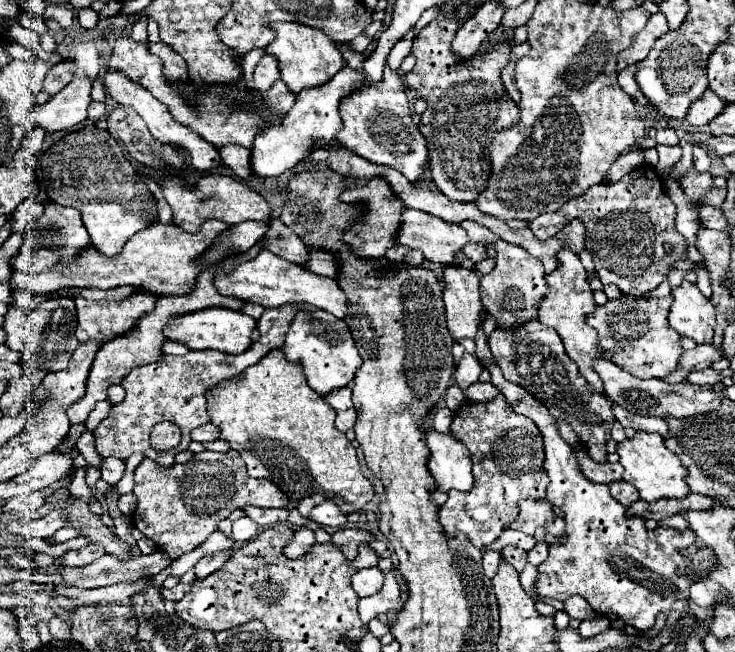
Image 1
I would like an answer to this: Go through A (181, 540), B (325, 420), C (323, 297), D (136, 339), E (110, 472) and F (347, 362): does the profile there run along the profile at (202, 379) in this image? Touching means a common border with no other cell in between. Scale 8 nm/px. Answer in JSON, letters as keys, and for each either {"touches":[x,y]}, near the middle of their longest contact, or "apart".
{"A":{"touches":[157,463]},"B":{"touches":[233,377]},"C":{"touches":[283,305]},"D":{"touches":[139,367]},"E":{"touches":[114,457]},"F":{"touches":[288,327]}}

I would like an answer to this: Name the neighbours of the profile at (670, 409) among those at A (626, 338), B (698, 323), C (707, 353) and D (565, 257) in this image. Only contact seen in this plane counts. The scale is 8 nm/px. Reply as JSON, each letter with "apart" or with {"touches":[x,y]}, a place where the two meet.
{"A":{"touches":[632,374]},"B":"apart","C":{"touches":[673,382]},"D":{"touches":[598,373]}}

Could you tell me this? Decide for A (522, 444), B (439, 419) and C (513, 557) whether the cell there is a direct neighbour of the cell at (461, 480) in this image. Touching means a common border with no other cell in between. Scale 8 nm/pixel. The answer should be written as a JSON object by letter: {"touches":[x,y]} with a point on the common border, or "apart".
{"A":{"touches":[471,465]},"B":{"touches":[440,430]},"C":"apart"}

